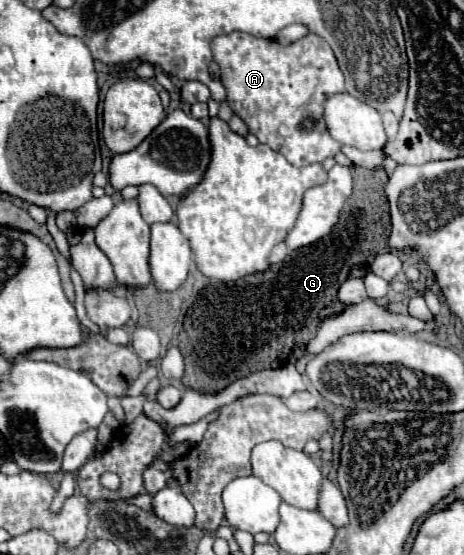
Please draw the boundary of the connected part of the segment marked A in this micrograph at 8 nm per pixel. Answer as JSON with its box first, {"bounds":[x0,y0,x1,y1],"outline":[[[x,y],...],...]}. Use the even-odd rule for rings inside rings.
{"bounds":[211,32,345,166],"outline":[[[231,32],[211,40],[213,58],[221,70],[227,104],[247,124],[261,144],[283,154],[293,166],[307,166],[335,156],[341,144],[329,134],[323,104],[329,96],[345,92],[345,78],[329,44],[307,34],[293,44]]]}

